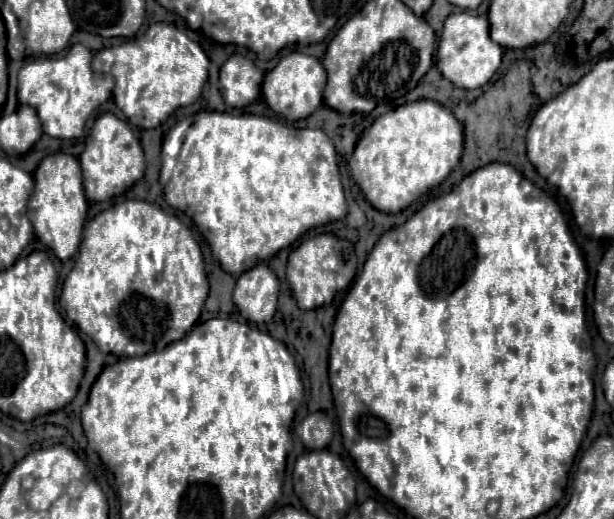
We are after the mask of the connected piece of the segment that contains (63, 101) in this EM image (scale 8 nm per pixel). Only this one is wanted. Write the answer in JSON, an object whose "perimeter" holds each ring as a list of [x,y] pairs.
{"perimeter":[[[75,43],[63,57],[39,57],[27,63],[18,73],[19,103],[31,105],[37,109],[43,123],[43,131],[51,137],[75,139],[83,135],[89,115],[111,97],[115,79],[111,75],[101,75],[91,69],[93,53]]]}

